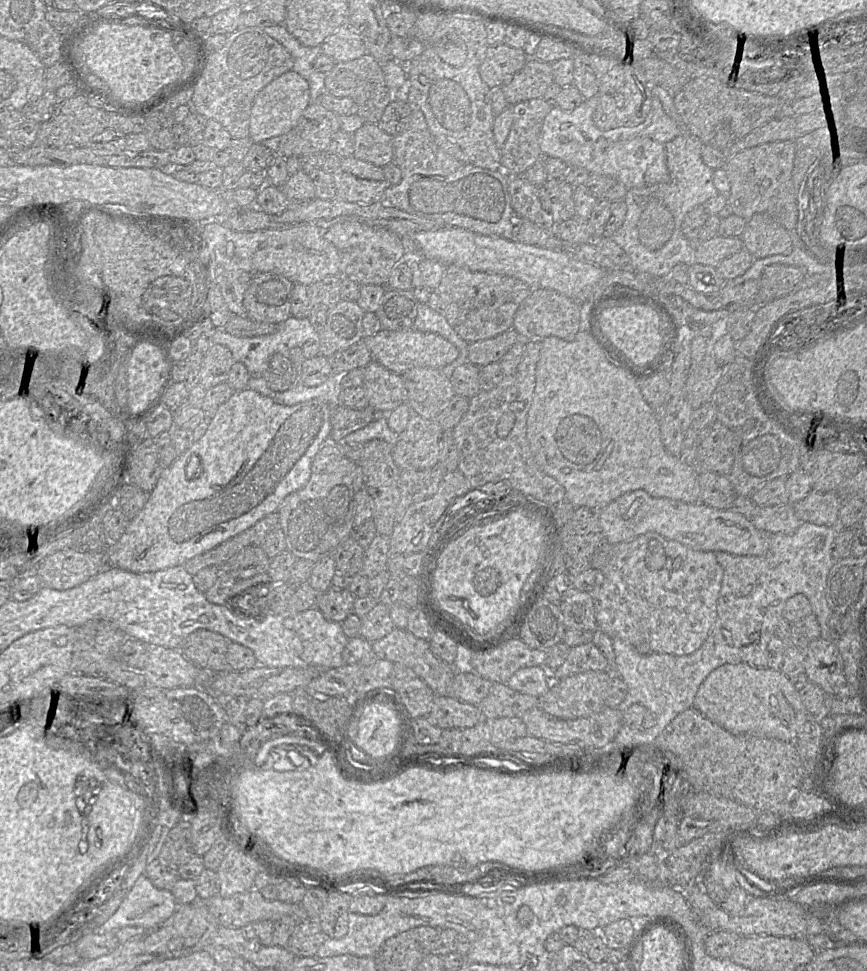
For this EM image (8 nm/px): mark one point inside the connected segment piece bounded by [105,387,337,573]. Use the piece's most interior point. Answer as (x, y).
(255, 452)

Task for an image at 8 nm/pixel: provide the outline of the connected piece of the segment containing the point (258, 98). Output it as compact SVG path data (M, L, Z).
M291 70L278 76L261 89L254 98L250 111L249 138L254 143L271 137L282 136L297 124L304 110L312 102L312 93L308 81Z

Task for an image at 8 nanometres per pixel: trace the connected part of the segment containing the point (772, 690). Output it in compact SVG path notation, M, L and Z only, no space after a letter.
M746 663L724 664L713 670L700 685L692 708L735 735L761 735L786 742L794 742L801 727L810 718L799 691L780 670L758 669Z

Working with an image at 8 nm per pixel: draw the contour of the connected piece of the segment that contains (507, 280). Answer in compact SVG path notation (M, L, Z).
M450 265L437 290L431 292L428 305L440 311L456 333L470 344L513 329L514 316L532 291L530 286L514 277Z

